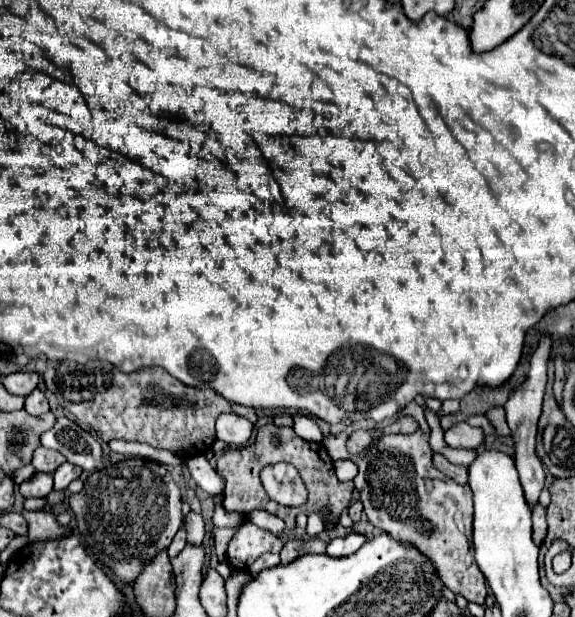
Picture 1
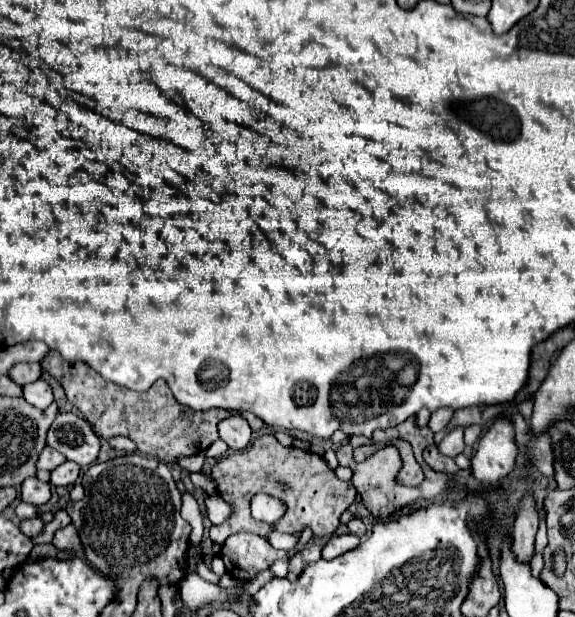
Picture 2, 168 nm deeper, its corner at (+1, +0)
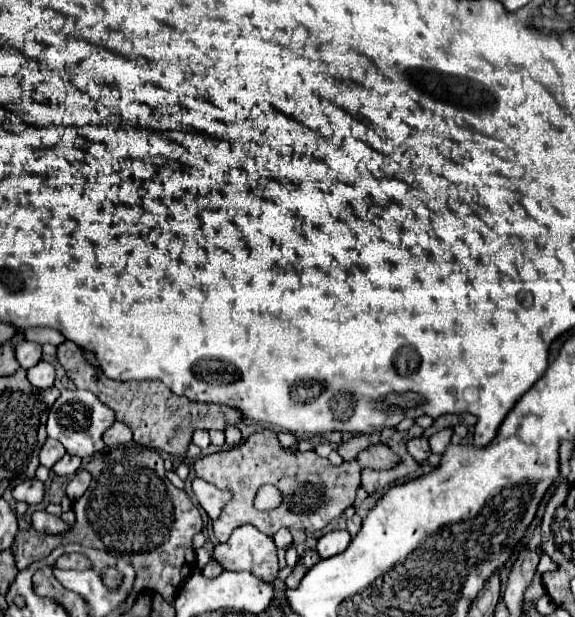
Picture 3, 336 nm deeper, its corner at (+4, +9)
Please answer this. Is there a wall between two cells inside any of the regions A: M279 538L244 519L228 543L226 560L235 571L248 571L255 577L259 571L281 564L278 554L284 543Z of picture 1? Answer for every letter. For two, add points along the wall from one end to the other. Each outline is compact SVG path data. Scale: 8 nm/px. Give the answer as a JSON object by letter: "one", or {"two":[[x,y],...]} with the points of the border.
{"A":{"two":[[278,553],[263,552],[247,568],[248,570]]}}

